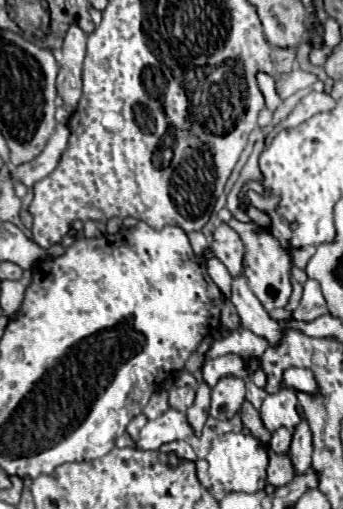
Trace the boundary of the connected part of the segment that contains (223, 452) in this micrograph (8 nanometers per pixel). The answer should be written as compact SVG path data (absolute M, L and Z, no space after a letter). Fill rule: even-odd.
M225 433L211 443L209 453L205 455L209 463L211 483L219 483L225 493L255 493L265 489L265 469L267 469L267 451L265 447L247 433Z

